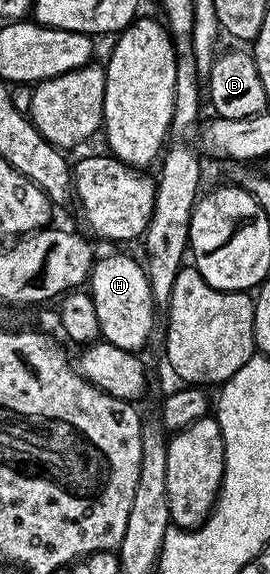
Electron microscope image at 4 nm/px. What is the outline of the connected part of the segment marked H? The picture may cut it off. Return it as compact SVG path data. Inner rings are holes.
M113 253L110 257L103 258L102 261L101 258L94 260L93 272L89 274L87 282L87 292L93 296L95 312L99 314L101 337L120 349L141 351L153 333L153 313L155 314L153 296L144 264L133 257L124 257L121 253Z

